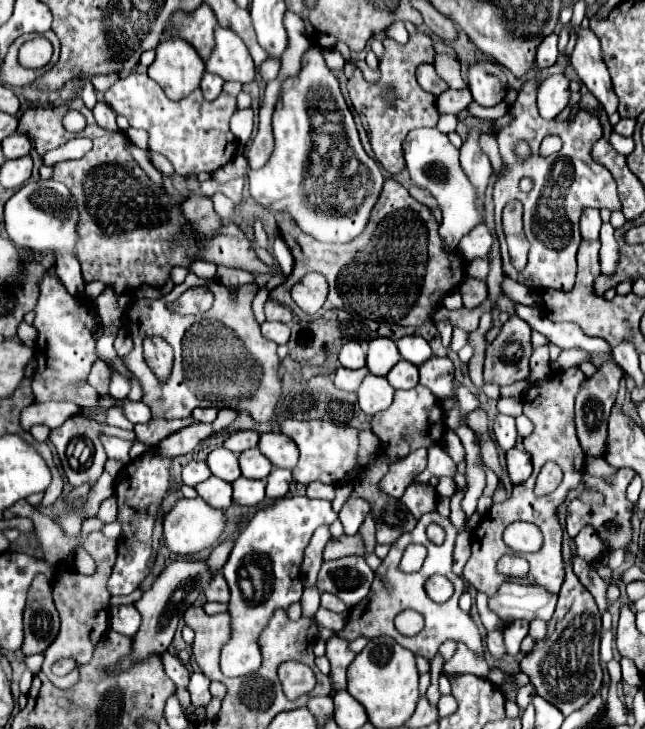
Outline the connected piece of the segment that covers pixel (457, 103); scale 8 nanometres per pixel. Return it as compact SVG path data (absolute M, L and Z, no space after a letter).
M468 88L466 90L446 90L436 100L440 114L456 114L456 116L462 110L466 110L470 102L472 102L472 94Z

